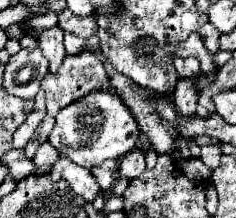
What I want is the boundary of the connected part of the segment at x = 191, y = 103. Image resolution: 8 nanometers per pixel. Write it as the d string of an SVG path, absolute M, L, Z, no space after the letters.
M181 79L173 91L177 115L189 117L195 115L197 109L197 99L199 99L199 87L195 87L195 79Z

